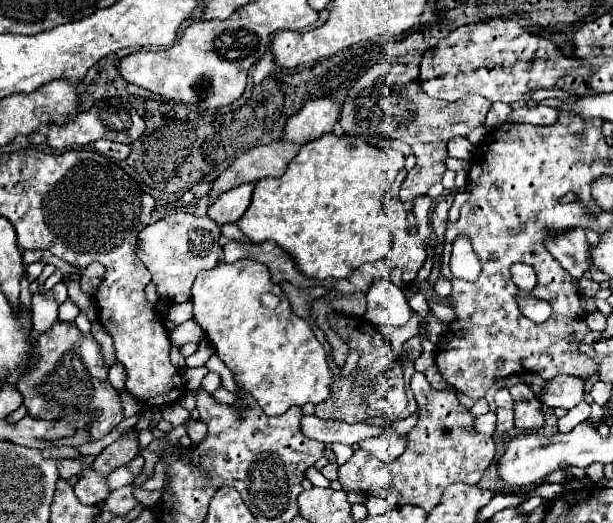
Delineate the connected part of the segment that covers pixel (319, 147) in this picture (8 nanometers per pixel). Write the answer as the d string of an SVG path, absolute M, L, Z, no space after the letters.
M325 135L317 141L305 143L291 159L287 171L279 179L261 179L255 183L253 199L241 221L239 229L253 241L275 241L281 249L293 255L297 267L313 279L345 279L353 269L367 261L385 259L391 253L391 229L381 209L383 195L391 191L391 185L403 167L405 157L393 149L379 149L353 135Z

